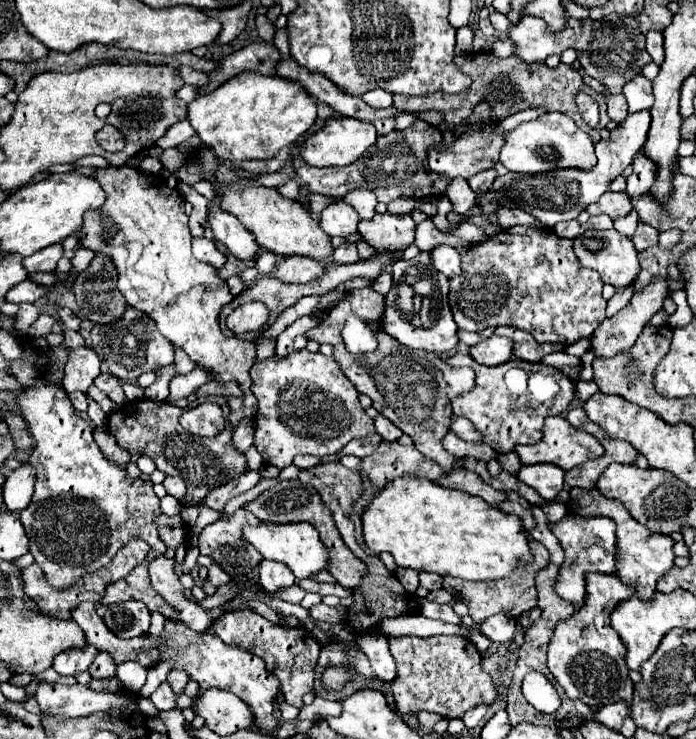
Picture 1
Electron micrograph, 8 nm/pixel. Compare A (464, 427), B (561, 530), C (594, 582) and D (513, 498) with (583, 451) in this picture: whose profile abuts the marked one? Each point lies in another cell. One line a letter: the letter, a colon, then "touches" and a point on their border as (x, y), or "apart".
A: apart
B: apart
C: apart
D: apart

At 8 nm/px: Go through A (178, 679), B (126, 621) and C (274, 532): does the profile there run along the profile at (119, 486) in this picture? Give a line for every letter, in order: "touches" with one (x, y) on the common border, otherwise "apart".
A: apart
B: touches (129, 599)
C: apart

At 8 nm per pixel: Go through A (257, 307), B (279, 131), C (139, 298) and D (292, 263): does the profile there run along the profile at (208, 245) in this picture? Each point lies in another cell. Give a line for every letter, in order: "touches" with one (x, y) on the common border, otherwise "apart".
A: apart
B: apart
C: touches (199, 259)
D: apart

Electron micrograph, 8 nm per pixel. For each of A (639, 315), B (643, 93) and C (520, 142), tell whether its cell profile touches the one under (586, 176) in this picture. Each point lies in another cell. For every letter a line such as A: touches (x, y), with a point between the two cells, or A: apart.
A: apart
B: touches (638, 110)
C: touches (560, 167)

